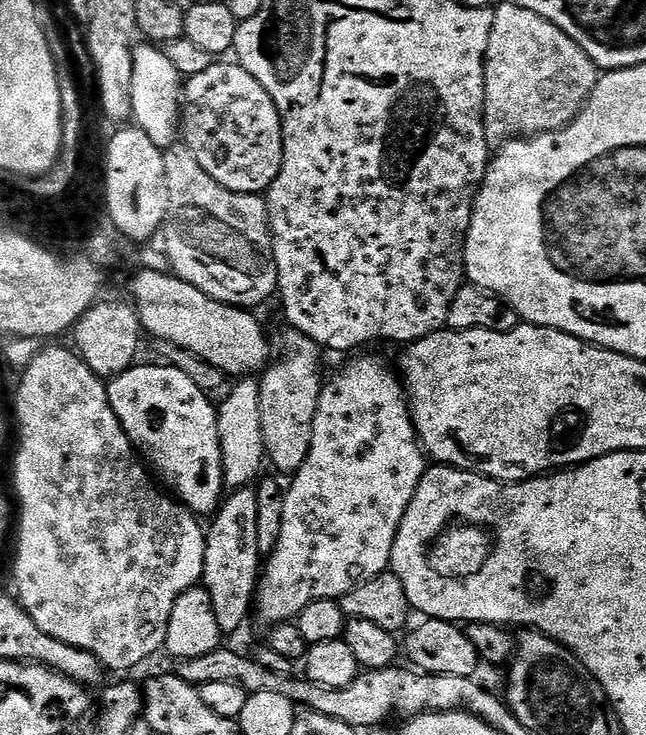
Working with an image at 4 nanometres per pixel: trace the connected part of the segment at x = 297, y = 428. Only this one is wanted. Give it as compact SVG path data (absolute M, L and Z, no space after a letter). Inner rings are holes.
M285 327L280 336L280 344L288 348L284 357L275 364L269 363L263 369L260 380L260 425L264 439L265 457L280 472L295 474L306 462L306 454L310 454L310 446L314 438L314 414L318 410L318 398L322 387L320 380L320 355L322 349L306 334L295 328Z

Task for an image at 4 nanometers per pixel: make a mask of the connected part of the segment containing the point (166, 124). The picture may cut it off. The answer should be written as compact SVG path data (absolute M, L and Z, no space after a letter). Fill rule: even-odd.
M148 42L140 45L137 45L132 51L134 77L131 79L131 106L133 119L137 127L140 127L150 138L150 142L163 150L177 143L180 134L182 77L163 49Z

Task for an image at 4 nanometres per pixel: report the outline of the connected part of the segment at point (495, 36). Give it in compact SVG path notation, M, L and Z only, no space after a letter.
M514 2L497 3L494 9L494 26L490 30L490 42L484 55L484 129L489 145L503 146L510 140L518 140L541 132L557 132L566 128L584 109L588 95L594 90L598 79L596 63L589 58L586 50L570 38L554 22L526 10Z

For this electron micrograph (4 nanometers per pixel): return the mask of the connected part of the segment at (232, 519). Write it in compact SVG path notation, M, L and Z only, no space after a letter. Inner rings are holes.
M245 486L225 495L207 525L204 538L204 575L202 587L210 594L210 606L214 606L214 618L218 618L221 633L236 632L244 624L248 612L253 611L258 577L262 571L262 557L258 546L258 498L255 487Z

